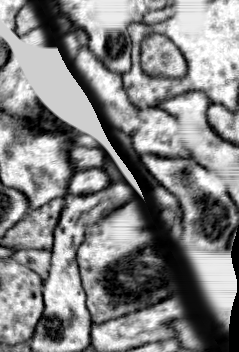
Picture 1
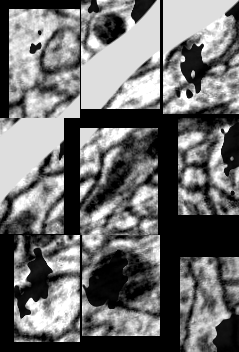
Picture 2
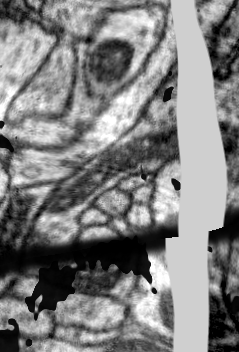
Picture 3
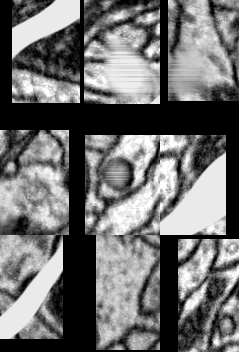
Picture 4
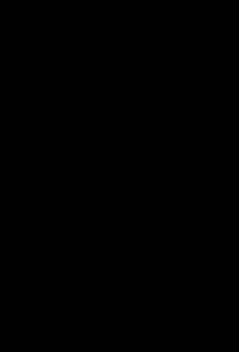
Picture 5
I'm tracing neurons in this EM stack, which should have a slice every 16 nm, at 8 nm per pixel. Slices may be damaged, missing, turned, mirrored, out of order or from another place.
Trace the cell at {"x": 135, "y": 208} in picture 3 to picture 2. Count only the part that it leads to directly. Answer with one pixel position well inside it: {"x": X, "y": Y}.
{"x": 193, "y": 176}

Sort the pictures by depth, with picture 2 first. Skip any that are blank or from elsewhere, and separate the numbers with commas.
2, 1, 4, 3

